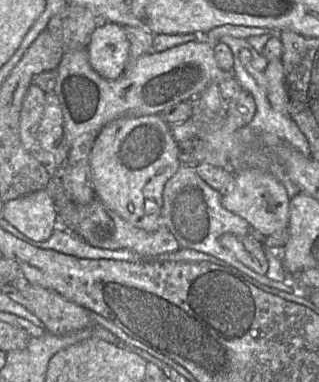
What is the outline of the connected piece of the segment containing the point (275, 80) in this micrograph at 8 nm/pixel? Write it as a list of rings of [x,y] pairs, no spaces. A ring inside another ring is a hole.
[[[243,49],[240,52],[240,61],[249,75],[265,91],[272,108],[289,115],[289,96],[282,60],[269,61],[265,70],[259,71],[252,65],[251,53]]]

